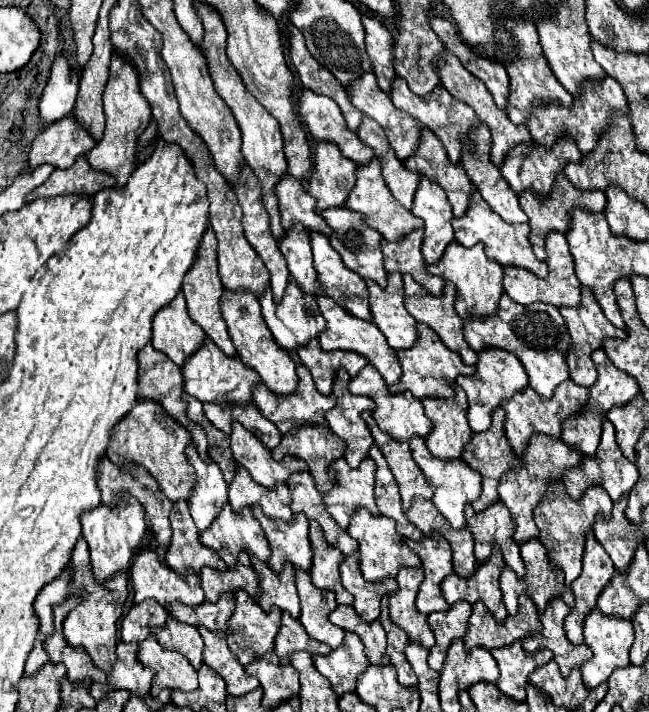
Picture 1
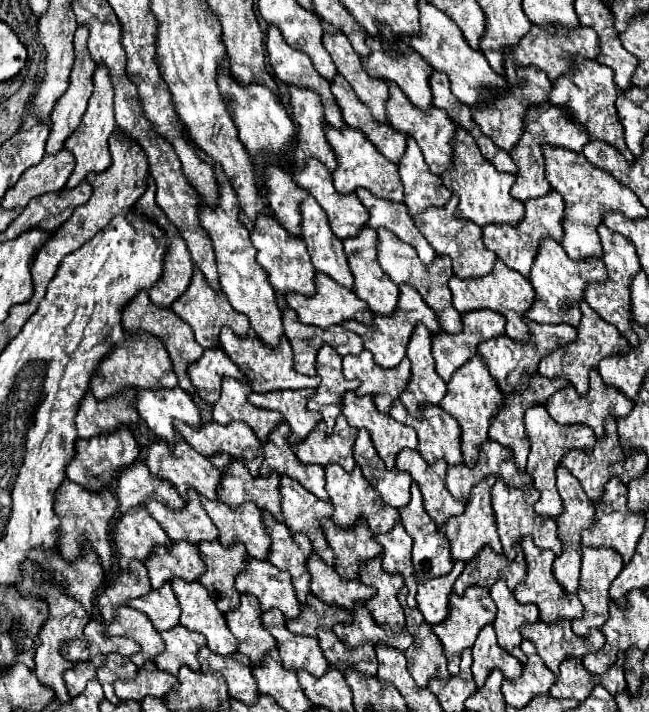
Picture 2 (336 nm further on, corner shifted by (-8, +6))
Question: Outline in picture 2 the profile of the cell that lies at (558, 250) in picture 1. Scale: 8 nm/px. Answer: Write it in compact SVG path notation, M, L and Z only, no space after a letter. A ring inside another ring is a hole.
M552 190L546 196L526 200L524 206L526 206L526 212L524 212L524 218L520 220L518 226L484 226L482 234L484 234L484 246L488 250L494 250L496 256L508 268L518 270L522 276L528 278L530 266L532 266L534 256L536 256L536 244L538 244L538 240L546 238L546 236L562 240L562 236L564 236L564 230L562 230L564 200L562 200L562 196L556 190Z

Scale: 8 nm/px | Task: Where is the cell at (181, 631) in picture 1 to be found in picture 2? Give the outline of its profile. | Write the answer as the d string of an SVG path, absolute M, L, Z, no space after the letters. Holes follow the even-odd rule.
M168 582L158 590L152 588L148 594L128 600L126 604L134 610L144 612L150 618L150 622L154 624L154 628L160 632L176 626L178 618L180 618L180 606L178 606L176 596L172 594L172 588Z

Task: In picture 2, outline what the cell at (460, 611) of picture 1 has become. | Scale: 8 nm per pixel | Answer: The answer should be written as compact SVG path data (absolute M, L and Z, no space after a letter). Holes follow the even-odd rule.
M454 562L454 568L450 574L446 576L438 576L432 580L424 580L418 584L418 594L416 594L416 602L418 602L418 610L422 612L424 620L434 626L436 622L442 622L448 614L448 594L452 592L454 580L462 574L464 570L464 562Z

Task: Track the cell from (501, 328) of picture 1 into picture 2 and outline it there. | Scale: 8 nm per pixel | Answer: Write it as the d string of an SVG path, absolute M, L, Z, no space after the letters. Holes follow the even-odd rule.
M500 258L496 260L494 268L490 274L482 276L482 278L468 278L468 280L460 280L456 276L452 276L448 280L448 286L452 290L454 296L454 308L458 312L470 312L470 310L480 310L480 308L490 308L500 312L506 318L506 332L510 338L514 340L528 340L528 328L522 322L522 316L526 314L526 310L532 306L534 302L534 290L528 278L524 278L520 272L508 268Z

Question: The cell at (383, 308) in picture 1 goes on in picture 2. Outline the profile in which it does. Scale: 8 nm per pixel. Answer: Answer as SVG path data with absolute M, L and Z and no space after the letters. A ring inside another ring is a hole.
M364 226L358 236L344 240L344 254L348 258L350 272L354 276L354 294L364 300L374 314L390 314L398 302L398 286L390 280L390 276L380 268L376 260L376 230Z

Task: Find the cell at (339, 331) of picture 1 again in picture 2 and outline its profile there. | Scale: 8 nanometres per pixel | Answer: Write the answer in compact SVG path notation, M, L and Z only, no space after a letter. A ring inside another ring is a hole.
M316 270L316 292L314 292L314 296L302 296L302 294L290 292L286 296L286 302L298 314L298 318L300 318L302 324L320 326L320 328L342 324L344 320L358 320L358 322L370 326L372 318L374 318L374 314L370 312L368 304L364 304L360 298L356 298L356 294L352 290L340 286L330 276L326 276L324 272L318 272L318 270Z

